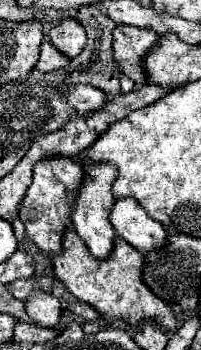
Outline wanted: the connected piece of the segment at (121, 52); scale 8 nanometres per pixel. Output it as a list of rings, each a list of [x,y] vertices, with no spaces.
[[[118,25],[114,29],[114,59],[120,63],[124,75],[128,75],[136,85],[148,85],[148,73],[144,69],[144,57],[160,41],[160,35],[150,29],[140,29],[132,25]]]

